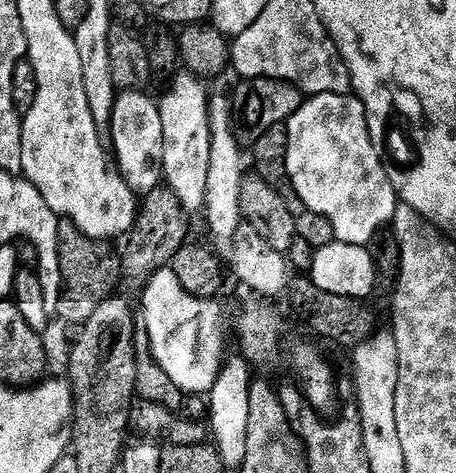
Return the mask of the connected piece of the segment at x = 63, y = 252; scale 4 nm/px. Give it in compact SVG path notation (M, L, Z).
M62 216L58 225L59 289L64 303L55 307L55 315L75 327L82 326L109 296L117 289L121 279L121 255L113 246L99 243L83 233L71 217Z

